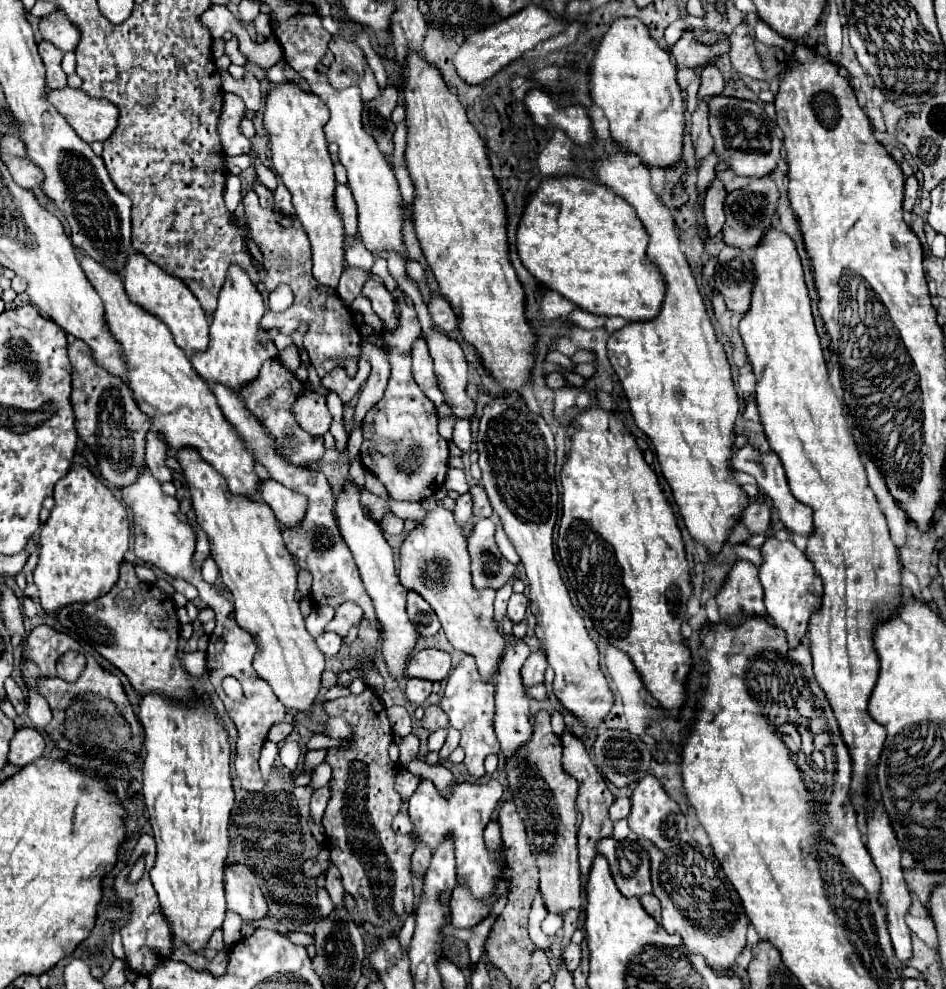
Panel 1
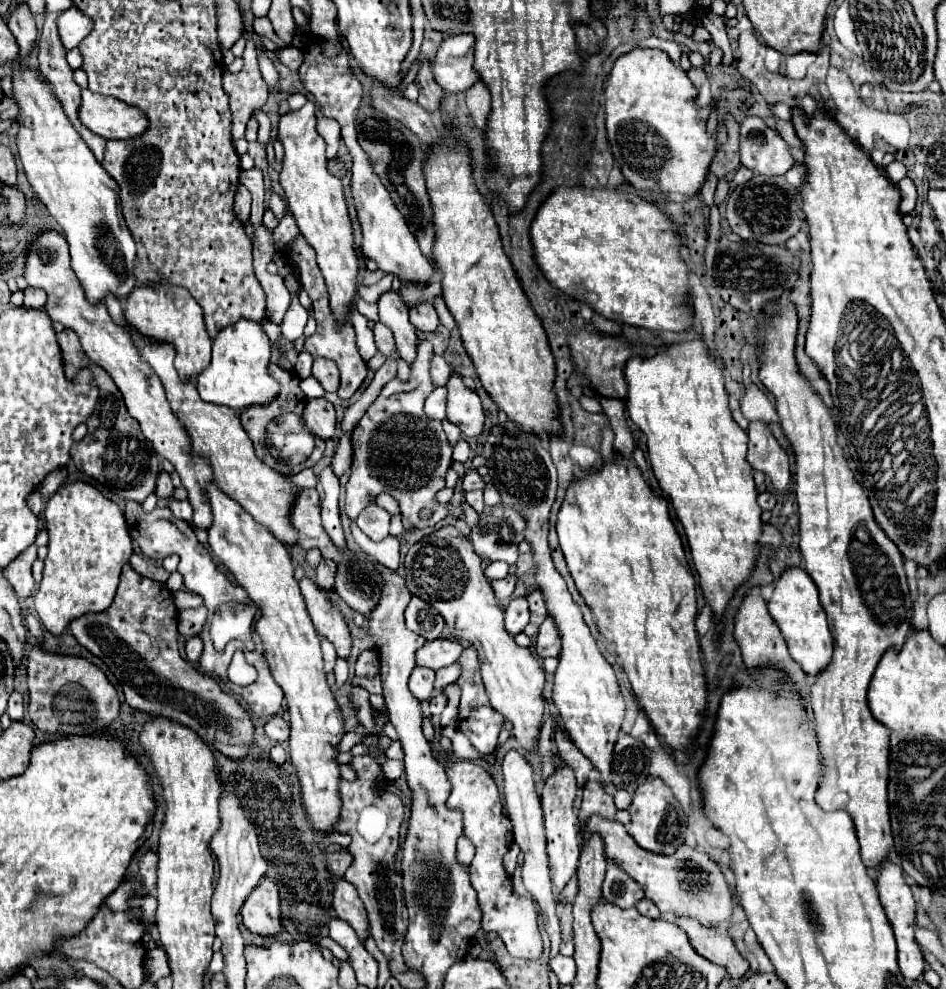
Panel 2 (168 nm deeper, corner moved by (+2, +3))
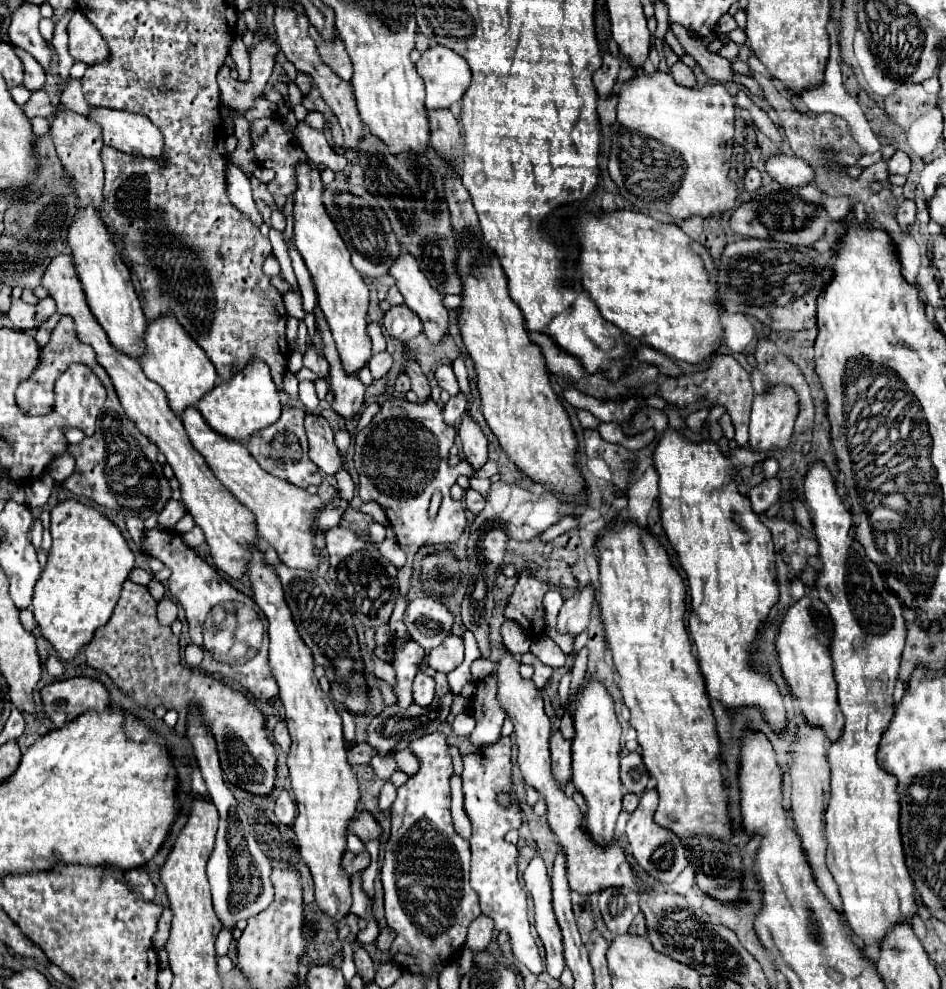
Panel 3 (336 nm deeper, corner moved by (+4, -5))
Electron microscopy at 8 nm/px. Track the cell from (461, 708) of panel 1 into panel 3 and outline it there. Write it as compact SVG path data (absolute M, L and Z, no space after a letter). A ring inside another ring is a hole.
M495 675L477 681L477 691L473 697L473 715L477 727L471 733L469 741L475 747L493 745L501 737L501 725L505 719L505 709L497 705L497 679Z

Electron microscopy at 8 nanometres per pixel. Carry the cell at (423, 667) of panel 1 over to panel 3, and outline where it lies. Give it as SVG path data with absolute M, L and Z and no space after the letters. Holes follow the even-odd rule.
M449 635L427 657L427 665L433 671L441 671L441 673L451 673L461 663L463 663L463 639L457 635Z

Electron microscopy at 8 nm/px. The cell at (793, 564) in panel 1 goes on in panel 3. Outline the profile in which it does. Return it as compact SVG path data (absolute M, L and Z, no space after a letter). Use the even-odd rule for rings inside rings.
M803 597L797 601L785 615L781 631L777 637L779 665L787 685L793 695L799 699L799 711L811 723L825 731L829 743L837 741L843 733L843 713L837 703L837 683L833 677L833 659L831 659L831 641L833 641L833 621L829 609L817 597Z

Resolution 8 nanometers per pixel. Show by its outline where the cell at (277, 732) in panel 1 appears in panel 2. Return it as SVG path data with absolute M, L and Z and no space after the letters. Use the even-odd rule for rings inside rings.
M279 715L277 717L271 717L267 721L267 725L265 725L265 735L271 741L275 741L275 743L287 741L289 739L289 725L287 725L287 721L283 717L279 717Z

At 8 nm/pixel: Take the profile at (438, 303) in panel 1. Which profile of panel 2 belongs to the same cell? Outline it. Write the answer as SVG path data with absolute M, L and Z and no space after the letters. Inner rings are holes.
M429 301L419 303L417 307L413 307L413 309L409 311L409 319L411 319L411 323L413 323L417 329L421 329L421 331L433 331L433 329L437 329L437 327L441 325L439 315L437 315L433 303L429 303Z

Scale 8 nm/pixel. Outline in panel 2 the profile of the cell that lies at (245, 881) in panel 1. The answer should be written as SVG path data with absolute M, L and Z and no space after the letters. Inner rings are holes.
M263 879L253 891L251 897L243 903L241 909L243 925L257 935L273 935L281 927L281 911L277 887L269 879Z

